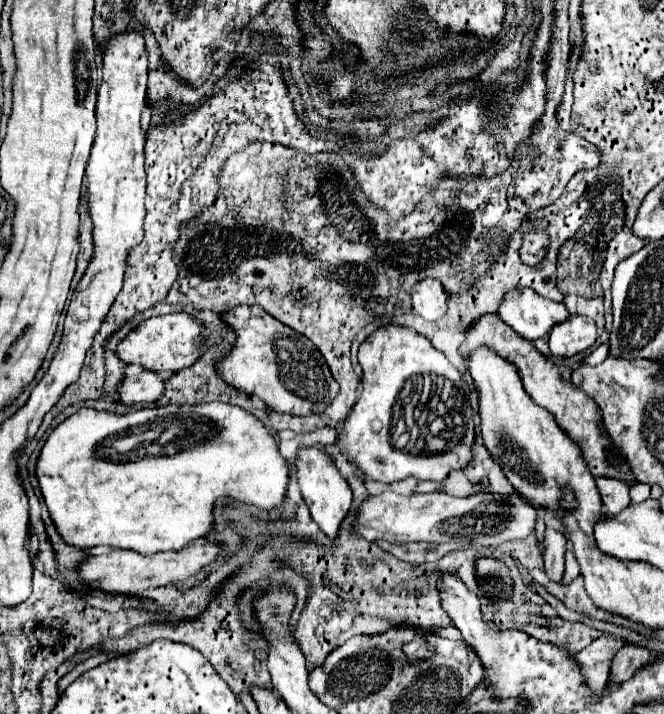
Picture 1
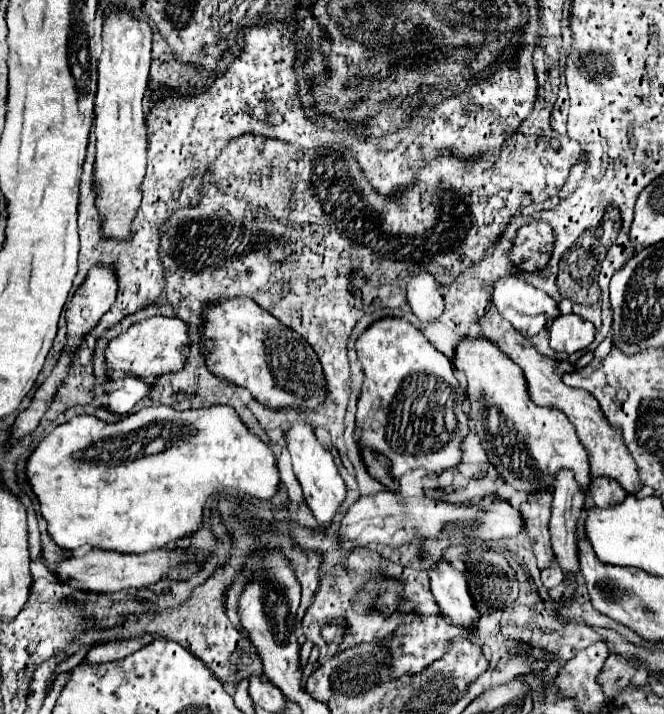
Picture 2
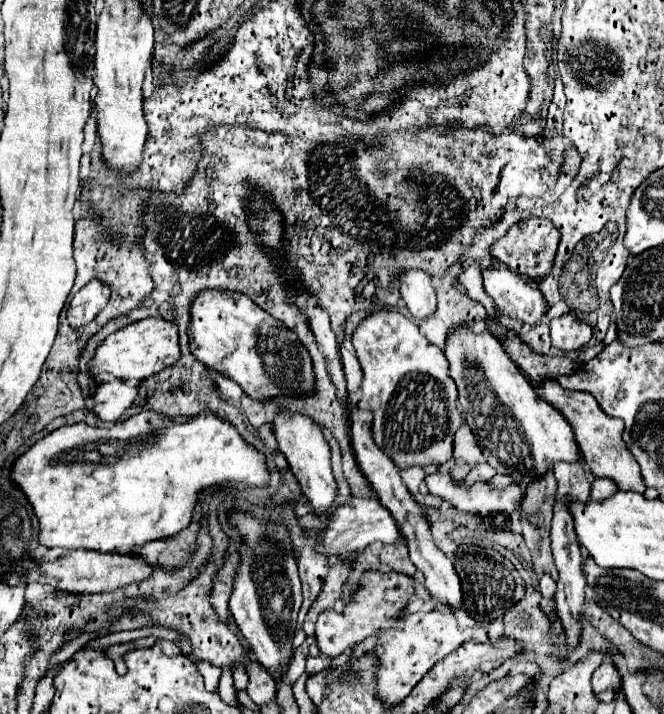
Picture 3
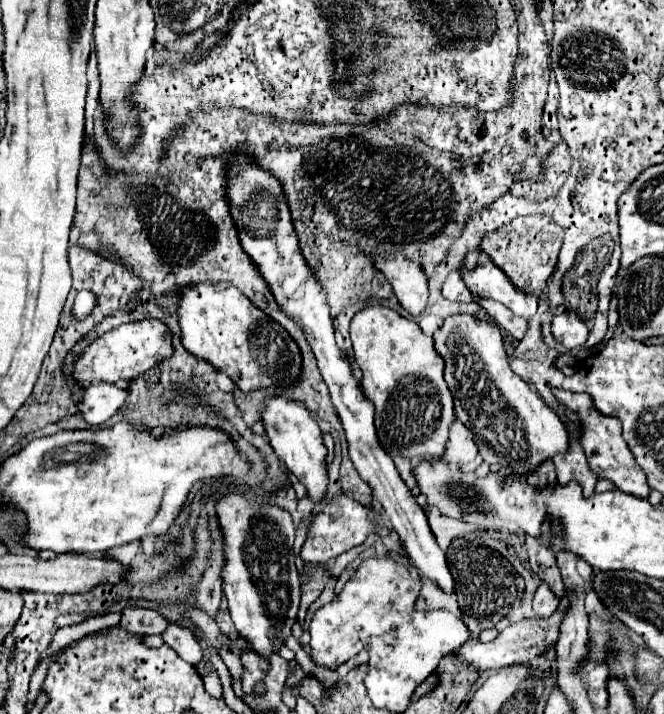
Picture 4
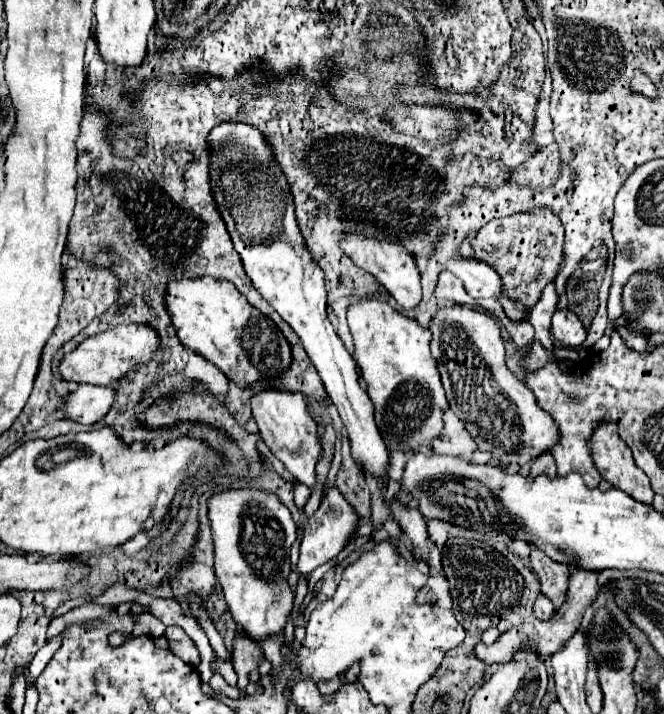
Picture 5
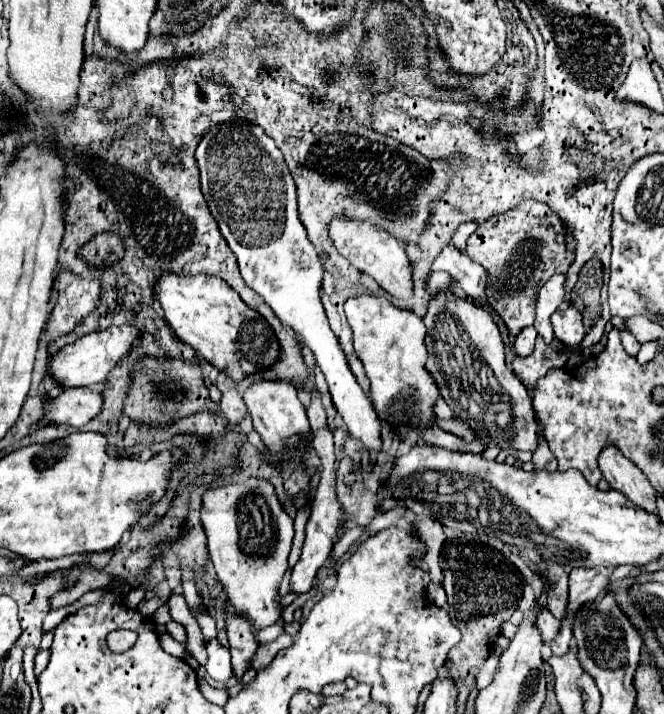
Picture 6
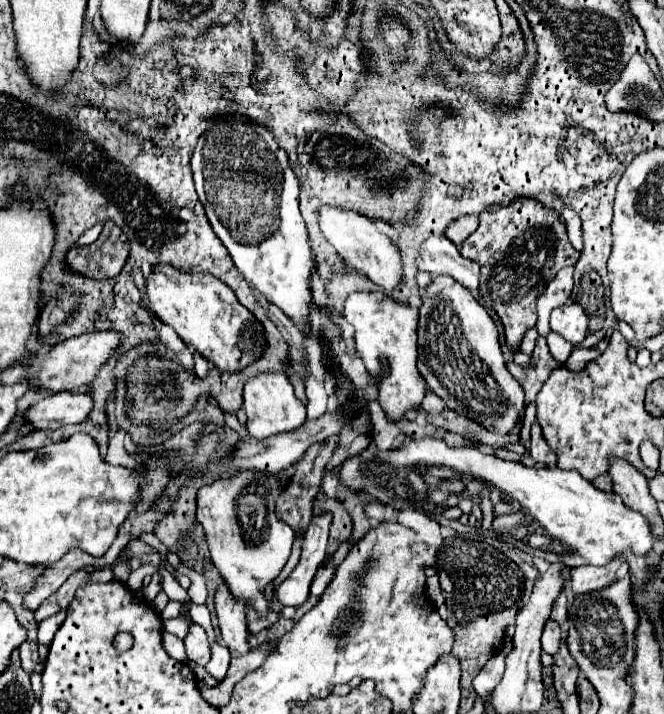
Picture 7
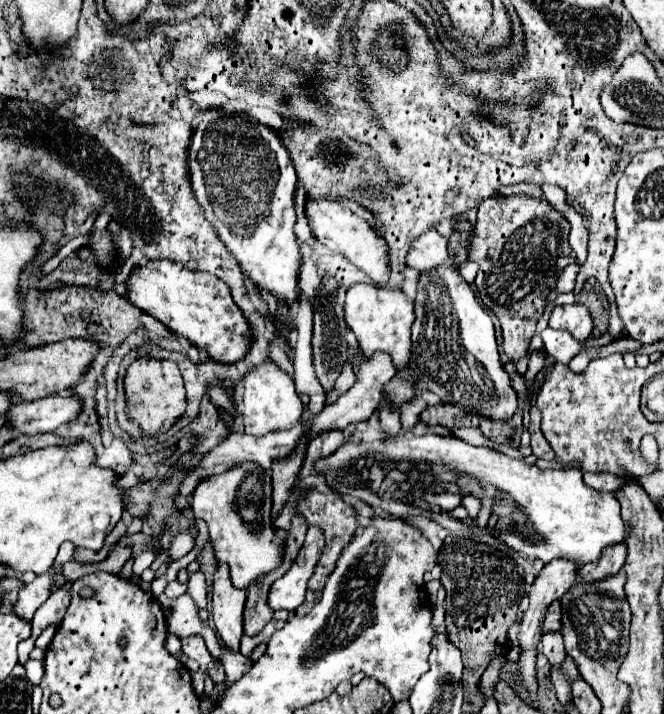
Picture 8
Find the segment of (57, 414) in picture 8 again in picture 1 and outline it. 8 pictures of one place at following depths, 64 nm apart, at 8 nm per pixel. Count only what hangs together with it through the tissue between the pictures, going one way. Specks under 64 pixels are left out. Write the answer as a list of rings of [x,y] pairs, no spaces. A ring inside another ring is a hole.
[[[132,364],[132,366],[128,366],[122,386],[118,388],[120,402],[124,402],[124,404],[136,404],[136,402],[156,404],[164,392],[166,380],[168,380],[166,374],[148,372],[140,364]]]

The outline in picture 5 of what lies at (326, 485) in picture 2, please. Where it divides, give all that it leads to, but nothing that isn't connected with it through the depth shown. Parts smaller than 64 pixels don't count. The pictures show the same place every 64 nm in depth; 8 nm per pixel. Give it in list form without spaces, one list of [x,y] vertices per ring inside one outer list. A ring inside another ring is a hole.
[[[266,390],[258,392],[252,398],[252,414],[258,422],[260,436],[266,442],[266,446],[272,450],[272,454],[284,462],[284,466],[310,490],[316,486],[316,462],[320,460],[322,446],[316,432],[316,422],[306,406],[304,396],[292,394],[292,392],[276,392]]]

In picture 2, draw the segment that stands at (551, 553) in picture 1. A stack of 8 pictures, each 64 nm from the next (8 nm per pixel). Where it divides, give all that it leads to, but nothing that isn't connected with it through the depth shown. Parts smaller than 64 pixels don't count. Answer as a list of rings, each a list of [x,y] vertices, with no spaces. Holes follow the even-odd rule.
[[[552,556],[550,566],[542,570],[542,582],[544,582],[546,588],[554,588],[554,586],[558,586],[562,580],[564,580],[564,572],[562,572],[556,556]]]

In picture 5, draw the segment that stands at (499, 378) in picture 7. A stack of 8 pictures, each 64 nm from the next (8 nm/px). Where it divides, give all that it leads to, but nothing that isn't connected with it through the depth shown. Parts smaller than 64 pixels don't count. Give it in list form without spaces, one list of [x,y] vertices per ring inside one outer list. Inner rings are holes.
[[[446,306],[430,322],[432,356],[438,360],[442,384],[452,412],[464,422],[480,452],[490,452],[500,466],[530,464],[558,444],[560,432],[552,416],[536,404],[536,396],[506,366],[504,340],[496,322],[476,310]]]

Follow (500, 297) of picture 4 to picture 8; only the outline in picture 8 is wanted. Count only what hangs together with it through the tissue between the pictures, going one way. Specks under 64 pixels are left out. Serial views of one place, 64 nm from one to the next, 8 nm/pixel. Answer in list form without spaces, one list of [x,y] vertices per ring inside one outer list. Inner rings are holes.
[[[430,230],[412,242],[406,262],[410,268],[416,268],[420,272],[432,272],[434,268],[452,258],[454,256],[448,250],[446,238],[440,236],[436,230]],[[464,262],[462,266],[458,266],[458,272],[460,272],[460,276],[472,286],[474,284],[474,278],[476,278],[476,272],[478,272],[478,264],[476,262]]]

